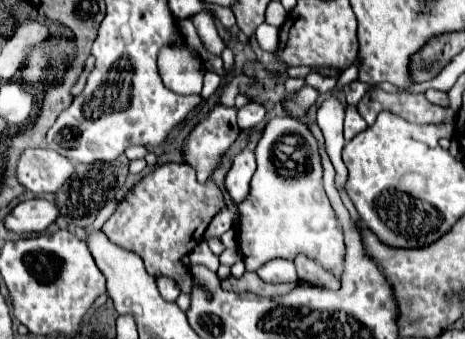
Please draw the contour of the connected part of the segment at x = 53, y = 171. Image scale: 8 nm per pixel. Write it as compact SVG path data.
M26 149L20 155L18 181L34 195L56 193L74 173L74 163L52 149Z

